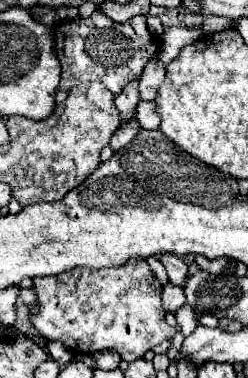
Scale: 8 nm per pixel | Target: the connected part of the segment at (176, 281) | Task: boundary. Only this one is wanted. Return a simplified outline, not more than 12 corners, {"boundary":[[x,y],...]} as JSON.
{"boundary":[[172,253],[160,257],[170,283],[184,287],[188,265]]}

